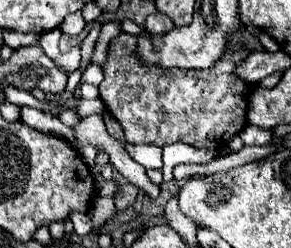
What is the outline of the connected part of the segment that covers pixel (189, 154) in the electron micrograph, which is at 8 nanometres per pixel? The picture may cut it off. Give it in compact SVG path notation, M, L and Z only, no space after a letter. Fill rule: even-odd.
M175 142L175 144L167 144L163 146L163 178L165 182L171 180L171 170L177 164L207 164L211 158L215 158L219 152L215 150L197 150L189 144L183 142Z

